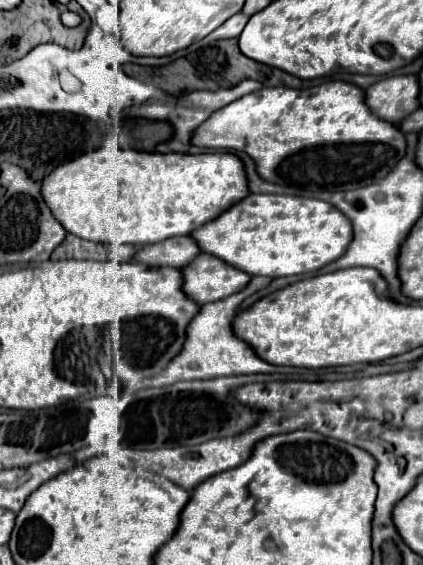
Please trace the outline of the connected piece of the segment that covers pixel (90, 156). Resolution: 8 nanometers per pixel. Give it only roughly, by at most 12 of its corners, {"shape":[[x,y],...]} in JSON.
{"shape":[[101,147],[41,195],[81,239],[189,235],[247,197],[233,153]]}

